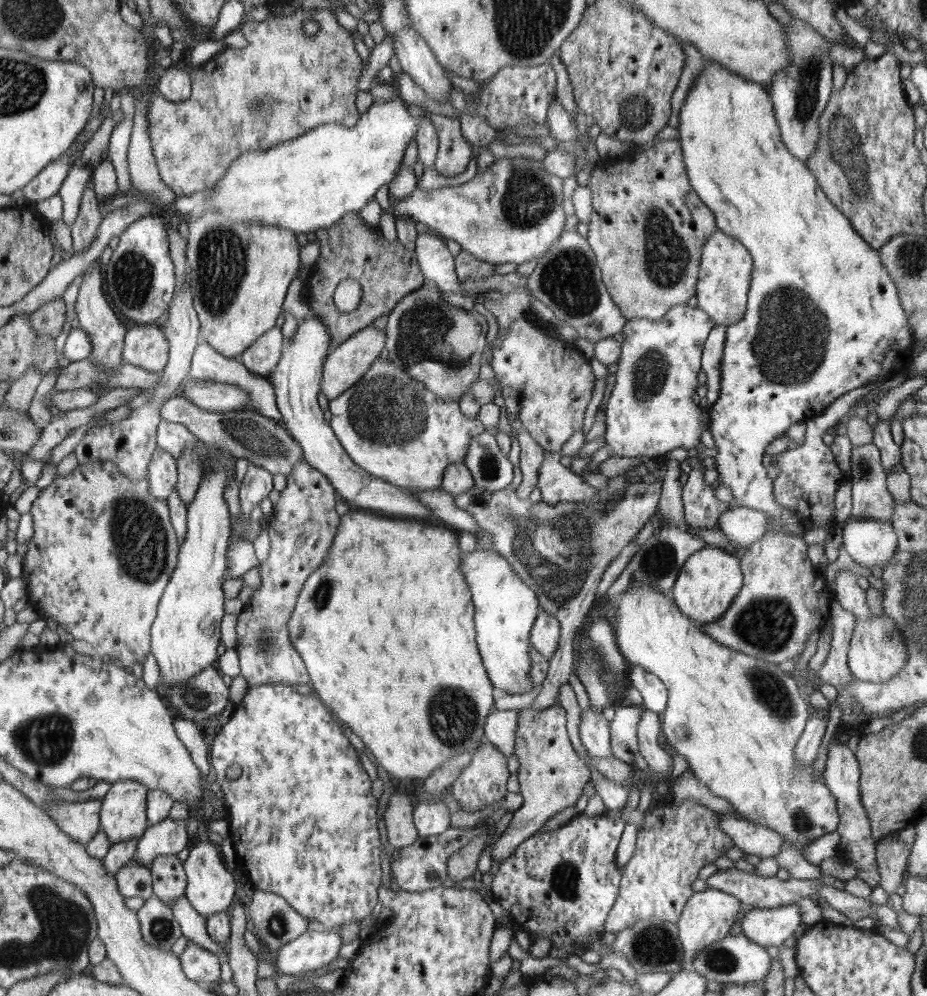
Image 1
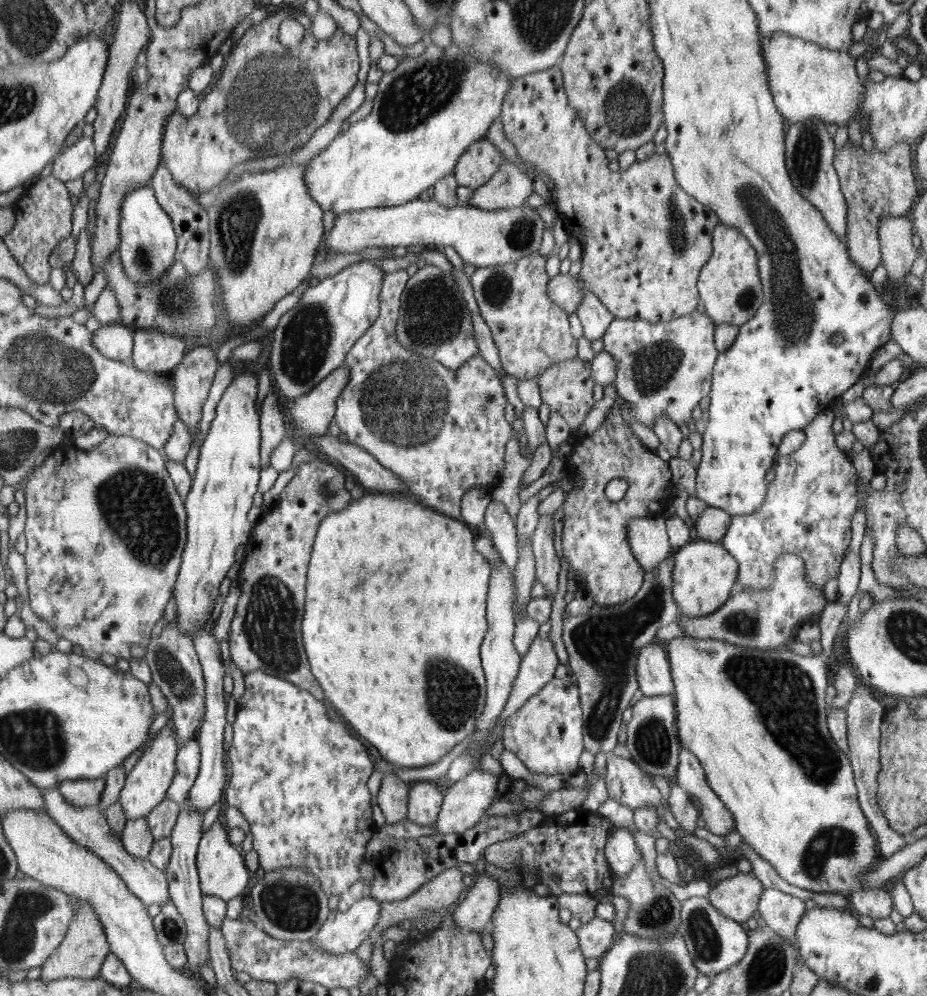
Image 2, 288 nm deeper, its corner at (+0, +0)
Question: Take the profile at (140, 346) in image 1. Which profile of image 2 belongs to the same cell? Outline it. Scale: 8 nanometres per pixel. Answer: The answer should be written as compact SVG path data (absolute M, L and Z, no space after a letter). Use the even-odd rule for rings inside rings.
M153 328L133 332L131 366L145 374L171 374L185 356L185 344Z

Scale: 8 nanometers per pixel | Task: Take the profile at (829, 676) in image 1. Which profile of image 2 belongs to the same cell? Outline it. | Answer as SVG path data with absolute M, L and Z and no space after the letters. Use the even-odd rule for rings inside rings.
M857 678L853 696L849 698L847 706L845 706L845 726L847 726L847 746L849 746L849 760L851 760L851 770L853 770L853 778L855 778L855 788L857 788L857 800L859 806L867 818L869 828L873 830L873 834L877 836L877 850L883 858L893 856L895 852L903 850L907 844L903 840L903 834L895 832L889 828L887 818L883 816L883 812L877 806L877 770L879 766L879 740L881 740L881 722L885 716L885 708L875 700L873 690L869 688L869 684L861 682L861 678Z

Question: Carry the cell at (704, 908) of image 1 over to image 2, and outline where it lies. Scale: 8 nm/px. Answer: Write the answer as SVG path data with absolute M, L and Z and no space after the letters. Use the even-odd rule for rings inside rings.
M737 872L735 876L725 878L719 884L711 886L707 898L711 906L719 910L719 914L737 924L743 924L749 918L753 918L763 890L765 888L753 876L753 872L751 874Z

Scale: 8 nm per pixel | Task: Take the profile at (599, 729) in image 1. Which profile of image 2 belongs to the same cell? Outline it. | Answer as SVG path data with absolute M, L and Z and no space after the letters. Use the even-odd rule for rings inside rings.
M611 752L607 754L607 768L605 768L605 790L609 800L615 800L631 810L643 806L659 806L665 804L665 794L657 780L643 774L633 760L617 758Z

